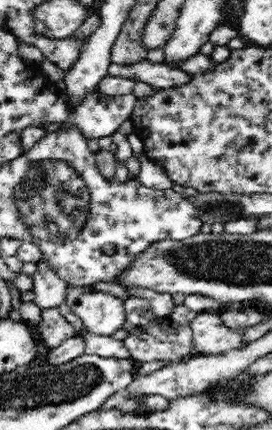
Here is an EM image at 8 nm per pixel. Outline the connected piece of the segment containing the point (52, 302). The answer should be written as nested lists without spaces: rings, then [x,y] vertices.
[[[43,258],[38,260],[36,266],[37,270],[31,276],[35,304],[42,309],[58,308],[60,304],[65,303],[66,283],[50,270],[50,266],[43,262]]]

